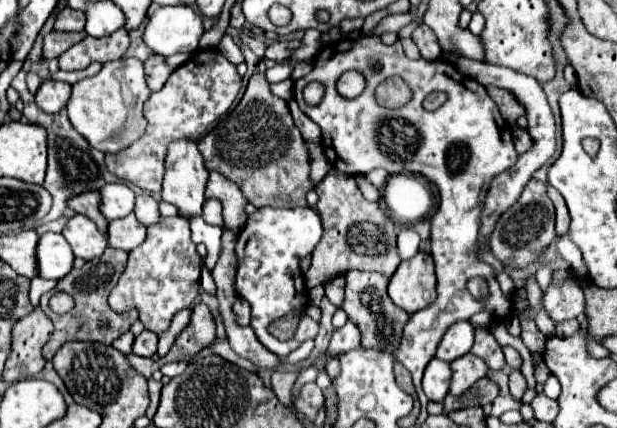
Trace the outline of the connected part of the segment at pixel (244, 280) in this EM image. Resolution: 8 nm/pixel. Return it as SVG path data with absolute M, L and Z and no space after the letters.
M262 208L252 214L246 226L238 234L236 256L238 256L238 272L236 272L236 292L244 300L250 302L250 326L256 332L258 340L276 356L284 358L292 350L296 350L308 338L316 338L318 322L314 324L298 324L298 330L292 340L280 341L268 332L268 326L290 312L304 314L308 304L308 290L304 286L302 272L298 262L308 256L322 238L320 216L314 208Z

